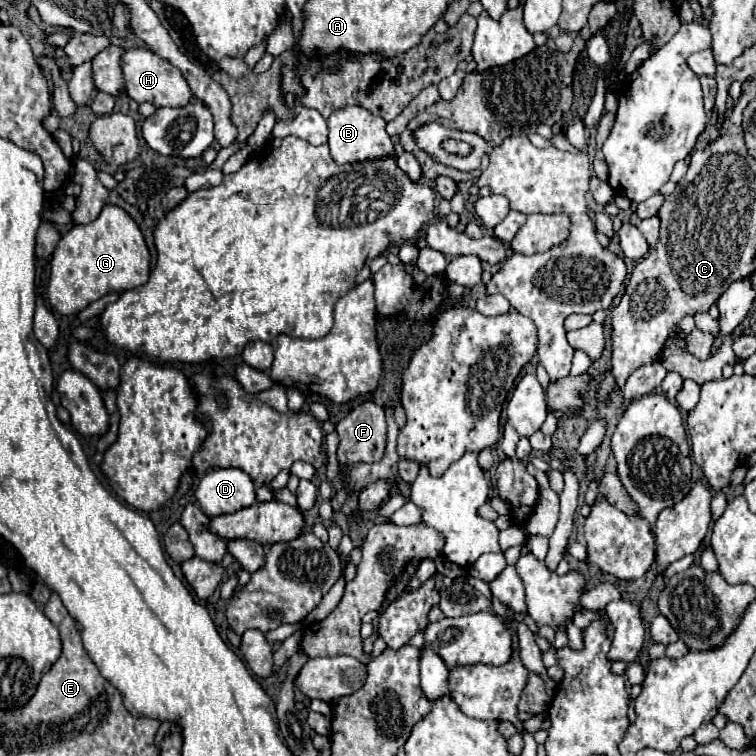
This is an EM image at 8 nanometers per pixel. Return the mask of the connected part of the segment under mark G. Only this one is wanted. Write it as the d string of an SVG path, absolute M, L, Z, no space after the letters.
M104 205L98 219L74 225L62 235L52 261L48 301L62 315L74 315L108 293L140 287L150 277L150 251L138 223L120 207Z

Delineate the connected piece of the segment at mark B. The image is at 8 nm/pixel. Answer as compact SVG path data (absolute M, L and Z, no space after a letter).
M346 105L342 109L336 109L330 113L328 121L328 147L330 155L336 163L356 163L366 159L378 159L394 153L394 145L390 135L386 133L386 121L382 117L376 117L368 113L368 109L360 105Z

